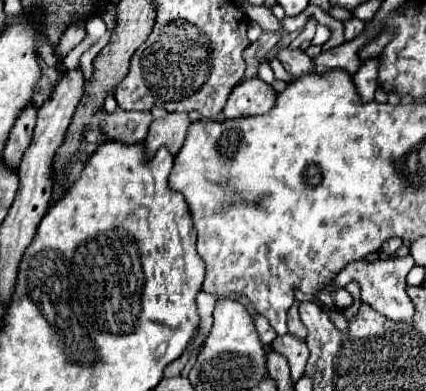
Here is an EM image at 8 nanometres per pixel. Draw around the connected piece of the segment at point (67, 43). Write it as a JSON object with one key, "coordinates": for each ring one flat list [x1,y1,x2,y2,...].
{"coordinates":[[79,19,77,25,71,25,71,27,65,31,63,41,61,41,59,47,55,49,55,53,59,53,61,57,65,57,75,45,79,45,79,43,83,41,83,37,85,37,85,23]]}

